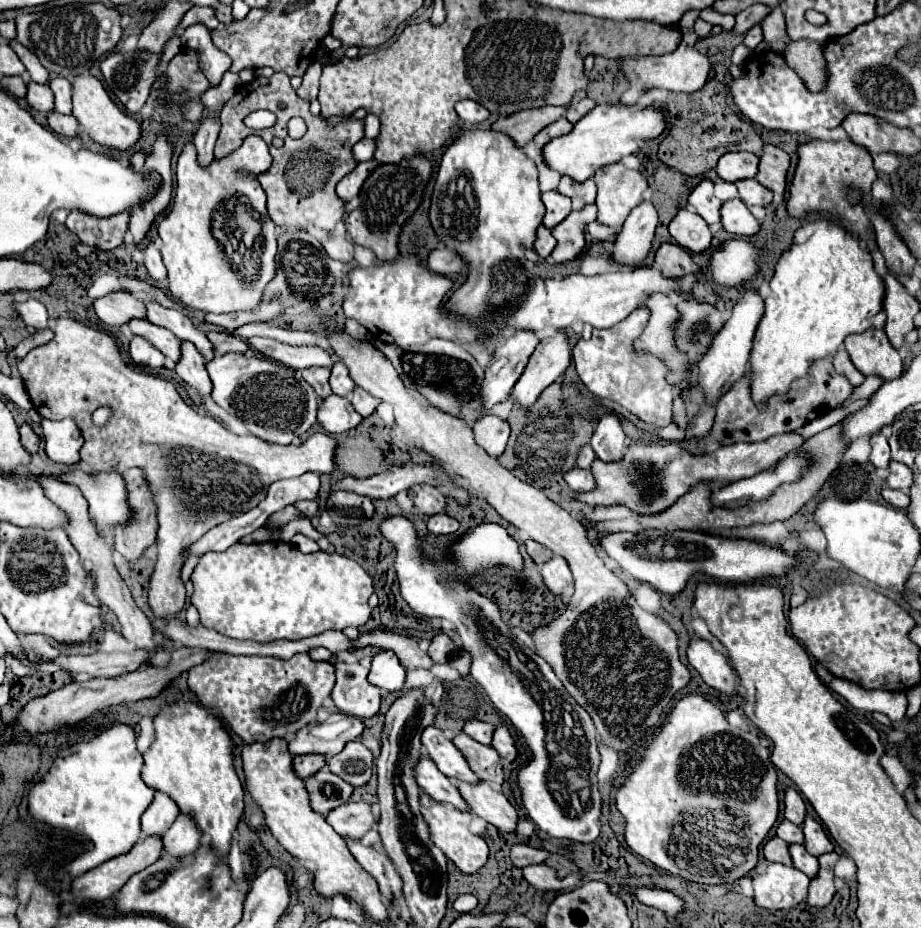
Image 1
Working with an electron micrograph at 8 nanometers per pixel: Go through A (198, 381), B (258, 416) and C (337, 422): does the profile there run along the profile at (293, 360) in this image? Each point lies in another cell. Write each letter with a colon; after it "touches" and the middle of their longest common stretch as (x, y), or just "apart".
A: apart
B: touches (272, 360)
C: apart

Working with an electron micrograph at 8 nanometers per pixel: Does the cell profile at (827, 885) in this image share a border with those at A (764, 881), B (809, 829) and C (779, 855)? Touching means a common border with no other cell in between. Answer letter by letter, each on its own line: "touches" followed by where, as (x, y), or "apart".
A: touches (808, 889)
B: touches (825, 852)
C: apart

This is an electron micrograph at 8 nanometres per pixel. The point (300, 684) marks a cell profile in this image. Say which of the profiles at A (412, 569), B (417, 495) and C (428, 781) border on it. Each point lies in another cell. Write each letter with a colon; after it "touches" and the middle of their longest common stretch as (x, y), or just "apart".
A: apart
B: apart
C: apart

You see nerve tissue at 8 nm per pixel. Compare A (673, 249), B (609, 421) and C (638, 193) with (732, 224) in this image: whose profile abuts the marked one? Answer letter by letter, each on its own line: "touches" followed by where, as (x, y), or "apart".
A: apart
B: apart
C: apart

